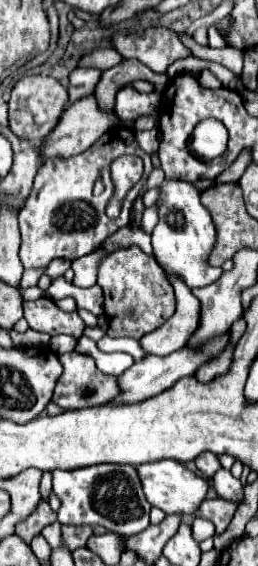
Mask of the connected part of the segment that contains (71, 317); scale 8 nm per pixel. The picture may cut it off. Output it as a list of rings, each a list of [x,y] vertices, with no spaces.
[[[42,296],[32,302],[24,302],[24,318],[28,320],[32,330],[46,332],[50,336],[70,334],[74,338],[82,336],[84,322],[76,312],[60,310],[50,296]]]

